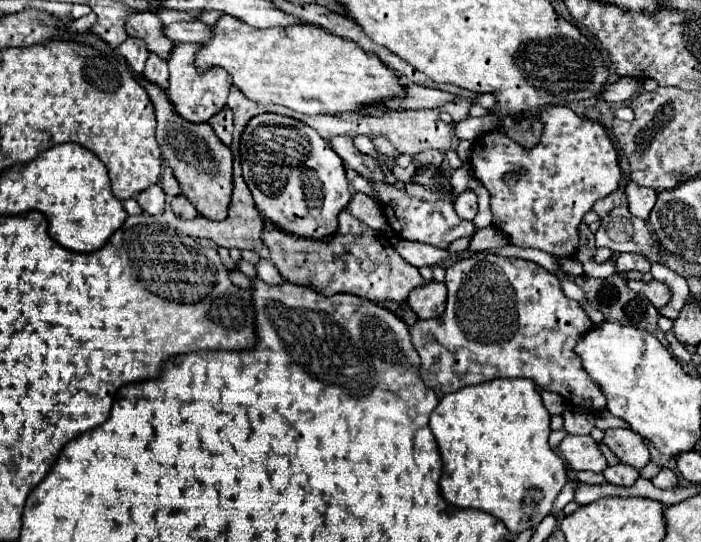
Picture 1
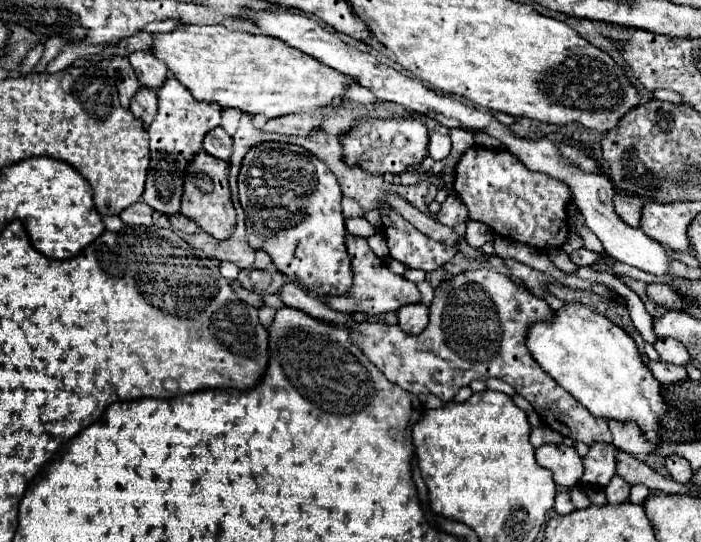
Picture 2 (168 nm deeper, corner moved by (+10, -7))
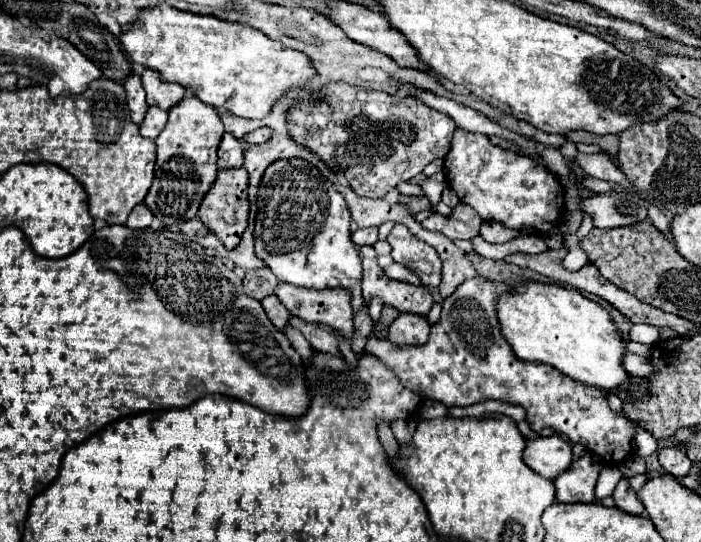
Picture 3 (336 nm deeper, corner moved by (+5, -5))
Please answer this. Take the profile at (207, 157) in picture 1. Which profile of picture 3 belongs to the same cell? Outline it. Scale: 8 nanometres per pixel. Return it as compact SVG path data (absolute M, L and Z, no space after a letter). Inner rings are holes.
M244 168L236 170L220 170L216 182L212 184L212 190L204 196L198 218L208 226L208 230L222 240L226 250L232 250L238 246L246 226L248 226L248 212L250 212L250 202L248 202L248 172Z

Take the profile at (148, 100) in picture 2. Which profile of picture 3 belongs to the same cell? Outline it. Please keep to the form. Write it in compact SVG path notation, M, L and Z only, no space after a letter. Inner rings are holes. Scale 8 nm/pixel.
M152 106L152 108L146 112L146 118L144 118L142 126L140 126L140 134L154 140L154 138L164 130L166 122L168 122L168 114L166 114L164 110L158 110L156 106Z

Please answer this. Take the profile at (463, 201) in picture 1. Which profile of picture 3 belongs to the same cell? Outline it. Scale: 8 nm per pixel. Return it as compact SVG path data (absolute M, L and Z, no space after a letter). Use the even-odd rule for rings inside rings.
M458 204L450 216L442 216L442 214L432 214L428 216L422 226L426 230L434 230L434 232L442 232L444 236L448 236L450 240L456 238L472 238L478 234L480 226L482 226L482 218L478 218L476 210L472 210L466 204Z

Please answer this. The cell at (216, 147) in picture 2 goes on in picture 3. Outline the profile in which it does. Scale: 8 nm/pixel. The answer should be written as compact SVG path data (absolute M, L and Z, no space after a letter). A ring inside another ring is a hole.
M224 134L222 144L218 148L218 170L226 168L242 168L244 164L244 150L242 142L232 134Z

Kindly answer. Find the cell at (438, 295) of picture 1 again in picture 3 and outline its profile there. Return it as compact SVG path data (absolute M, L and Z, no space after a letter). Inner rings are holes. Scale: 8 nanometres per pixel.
M400 314L388 330L388 340L396 346L422 346L430 334L430 324L422 316Z

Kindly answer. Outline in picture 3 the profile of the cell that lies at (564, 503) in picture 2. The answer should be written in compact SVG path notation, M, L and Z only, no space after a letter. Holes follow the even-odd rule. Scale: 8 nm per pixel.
M586 454L570 464L570 468L554 478L558 502L594 502L594 488L600 474L600 460Z

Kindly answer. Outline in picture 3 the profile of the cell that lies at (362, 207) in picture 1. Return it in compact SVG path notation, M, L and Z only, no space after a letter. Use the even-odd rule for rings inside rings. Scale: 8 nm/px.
M364 228L352 234L352 242L356 246L374 246L376 240L378 240L378 228Z

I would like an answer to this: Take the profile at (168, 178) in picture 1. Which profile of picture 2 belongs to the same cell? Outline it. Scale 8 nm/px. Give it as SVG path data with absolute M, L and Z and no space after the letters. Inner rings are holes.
M173 76L165 80L165 86L159 88L159 110L149 132L149 150L151 150L151 164L147 172L147 184L143 192L143 202L149 204L153 210L161 214L177 214L179 202L183 194L183 174L191 158L203 148L203 136L221 124L221 106L219 104L205 104L193 100L193 94L181 86Z

